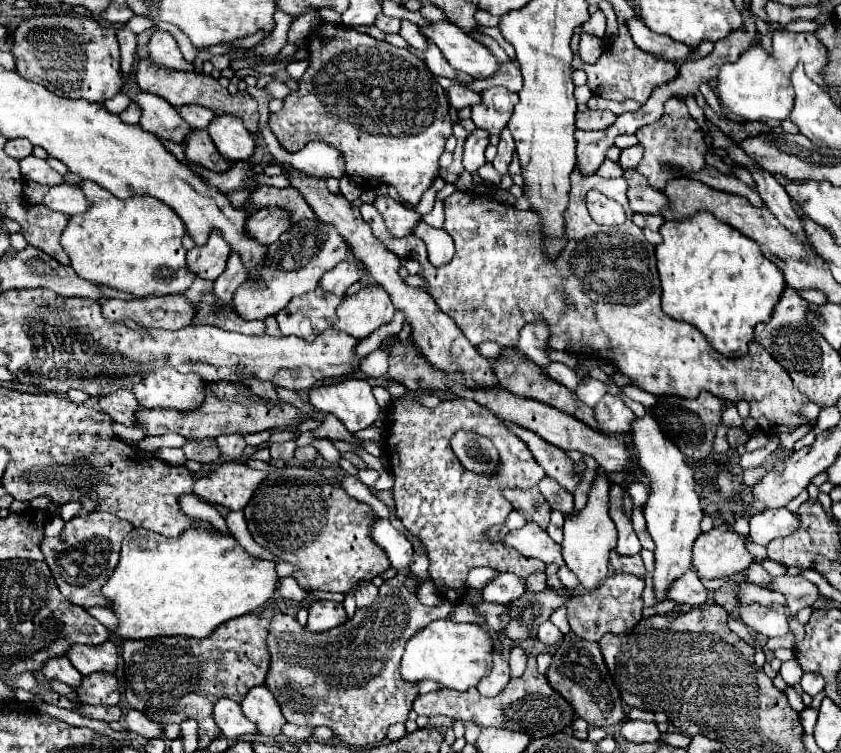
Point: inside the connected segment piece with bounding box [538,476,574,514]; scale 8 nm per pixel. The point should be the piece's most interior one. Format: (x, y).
(556, 496)

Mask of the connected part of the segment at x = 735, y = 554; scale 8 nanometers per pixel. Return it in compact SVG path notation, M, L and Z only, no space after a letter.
M718 526L696 538L692 550L692 568L700 578L724 578L746 570L752 554L744 546L744 538L730 526Z

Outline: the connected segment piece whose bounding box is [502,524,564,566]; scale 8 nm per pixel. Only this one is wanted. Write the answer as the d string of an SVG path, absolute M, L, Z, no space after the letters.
M526 524L520 530L510 530L504 536L502 544L512 550L518 550L522 556L538 558L544 564L552 564L552 562L558 566L564 564L560 546L554 540L550 540L550 536L538 524Z

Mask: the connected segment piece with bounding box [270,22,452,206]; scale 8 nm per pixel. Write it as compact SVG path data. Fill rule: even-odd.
M320 22L308 36L308 78L306 94L288 94L282 110L270 114L270 130L288 152L298 152L308 140L322 138L336 146L346 160L346 176L360 188L372 190L374 186L394 186L400 196L416 206L422 194L432 186L438 176L438 158L444 150L446 138L452 134L450 102L436 76L426 64L410 50L390 46L388 42L374 40L354 28L340 24Z

